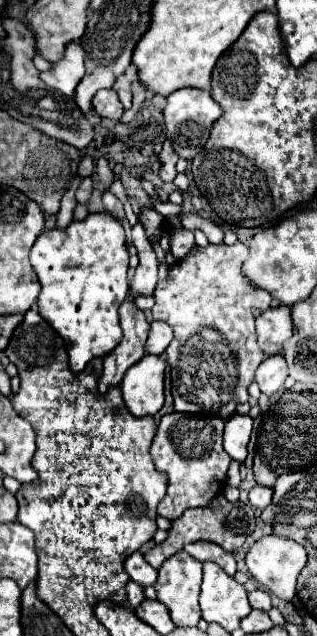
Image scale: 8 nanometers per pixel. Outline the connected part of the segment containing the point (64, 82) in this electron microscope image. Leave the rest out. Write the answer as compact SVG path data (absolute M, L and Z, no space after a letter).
M69 44L65 58L53 64L49 72L41 72L41 80L51 88L61 90L65 96L75 96L75 88L84 74L85 52L79 44Z

